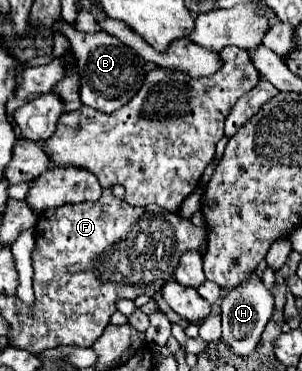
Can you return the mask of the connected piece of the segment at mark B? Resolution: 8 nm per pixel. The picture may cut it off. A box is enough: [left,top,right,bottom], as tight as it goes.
[55,20,147,112]

